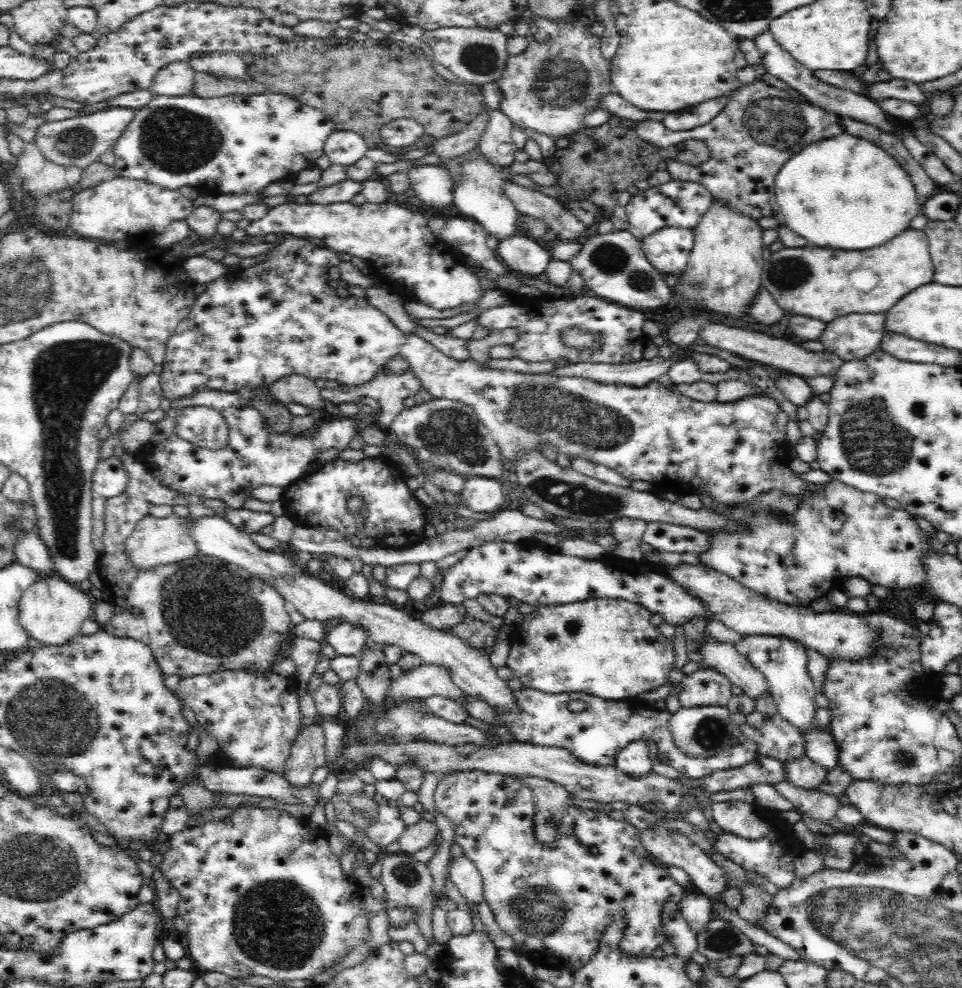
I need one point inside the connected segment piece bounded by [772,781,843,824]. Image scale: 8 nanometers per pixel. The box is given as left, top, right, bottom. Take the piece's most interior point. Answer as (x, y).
(822, 807)

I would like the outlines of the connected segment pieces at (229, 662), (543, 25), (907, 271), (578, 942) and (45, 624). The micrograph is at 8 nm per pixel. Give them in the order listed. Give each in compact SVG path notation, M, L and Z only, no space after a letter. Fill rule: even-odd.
M125 452L120 456L120 460L128 473L128 484L120 496L107 499L105 502L105 529L102 537L104 549L99 553L95 566L100 578L105 582L106 590L110 591L107 602L114 607L112 620L101 626L101 629L114 637L132 638L146 644L152 650L160 671L168 676L178 675L181 680L200 674L245 670L246 665L253 663L258 665L260 670L270 672L274 662L279 661L278 655L287 640L290 628L290 608L285 598L276 589L268 586L260 578L253 577L248 571L242 570L240 566L222 562L214 557L200 556L201 553L176 564L148 570L138 570L132 566L123 542L132 534L138 520L149 514L148 509L160 504L187 507L189 505L183 494L160 484L134 454ZM134 608L140 610L139 616L132 614Z
M581 9L576 12L574 20L560 18L560 20L546 20L535 14L527 16L531 30L526 36L528 46L520 54L509 55L506 68L498 80L493 81L502 89L500 111L508 115L513 128L524 130L532 128L536 132L547 134L556 140L559 136L569 138L580 132L585 126L583 117L586 112L602 108L601 98L614 92L609 74L609 64L601 53L601 38L594 35L587 26L579 21Z
M907 229L872 250L782 248L764 260L760 284L786 312L830 322L844 314L888 312L908 290L933 281L934 267L926 234Z
M464 771L447 774L439 780L436 792L434 794L435 808L437 808L450 822L454 829L455 843L462 846L464 856L469 858L480 871L483 880L483 897L484 901L490 906L496 923L500 926L502 931L506 932L514 940L515 948L526 954L531 962L537 966L546 966L546 968L554 968L568 970L570 972L581 970L590 958L594 958L594 954L598 952L601 936L606 931L608 924L616 918L620 913L625 920L625 931L620 940L620 950L629 956L648 956L656 948L660 948L660 944L668 941L662 925L662 908L668 902L679 904L680 900L684 898L683 886L678 885L676 881L668 874L667 866L664 866L657 857L651 852L648 852L644 845L640 842L640 837L637 829L629 823L626 819L615 820L606 814L592 809L580 809L576 805L568 805L564 809L563 821L560 826L555 829L554 843L540 843L534 837L534 812L536 812L536 805L534 805L533 791L524 785L524 782L514 779L510 775L502 774L488 774L479 771Z
M40 576L20 597L18 603L19 625L27 635L43 646L61 646L80 631L80 626L93 616L94 600L79 586L71 585L59 576Z

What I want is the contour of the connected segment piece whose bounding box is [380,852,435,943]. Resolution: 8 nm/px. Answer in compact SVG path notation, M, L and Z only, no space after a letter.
M385 853L381 856L381 883L385 888L385 896L389 901L390 906L403 906L413 910L416 916L415 923L420 927L424 939L427 942L433 942L432 939L432 910L434 910L434 893L432 893L432 886L434 880L430 871L428 871L427 863L416 861L410 857L408 853Z

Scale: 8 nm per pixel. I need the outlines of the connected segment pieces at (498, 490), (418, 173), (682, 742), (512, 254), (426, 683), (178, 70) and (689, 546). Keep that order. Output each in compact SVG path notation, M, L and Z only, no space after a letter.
M468 477L457 498L462 499L466 507L476 512L496 513L508 497L502 486L502 480Z
M416 166L408 170L411 188L416 191L417 202L432 209L454 204L454 181L444 166Z
M724 706L683 707L668 720L674 744L686 756L694 758L710 758L717 752L735 743L732 737L734 725L731 722L731 712Z
M517 234L500 241L496 256L516 273L536 277L550 264L550 250L541 242L524 234Z
M423 664L411 672L403 673L390 684L384 709L388 712L412 698L425 699L434 695L451 698L458 703L466 698L466 694L454 685L446 671L436 665Z
M170 62L156 72L151 90L154 95L184 96L192 92L195 70L187 62Z
M665 522L647 523L642 542L652 546L654 551L678 552L678 554L684 554L684 552L704 554L712 546L708 533L689 526Z

